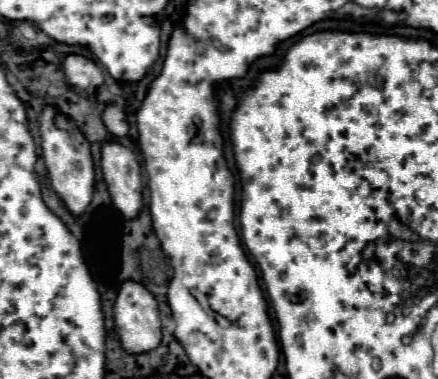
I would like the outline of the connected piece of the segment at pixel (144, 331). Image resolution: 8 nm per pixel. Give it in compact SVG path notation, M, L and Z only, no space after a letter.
M135 280L123 282L119 288L115 306L113 306L113 314L115 314L115 328L119 340L129 354L149 352L149 350L159 346L159 342L161 342L161 318L159 318L157 300L143 284L139 284Z

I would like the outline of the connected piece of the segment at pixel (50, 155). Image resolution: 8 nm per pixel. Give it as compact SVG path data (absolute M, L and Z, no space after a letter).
M43 106L39 128L41 128L41 150L43 150L43 160L53 184L53 190L61 196L65 202L67 210L73 214L85 212L85 208L91 202L93 196L93 158L91 158L91 146L83 132L75 126L75 122L67 120L65 128L57 128L53 118L57 116L57 110L53 106Z

